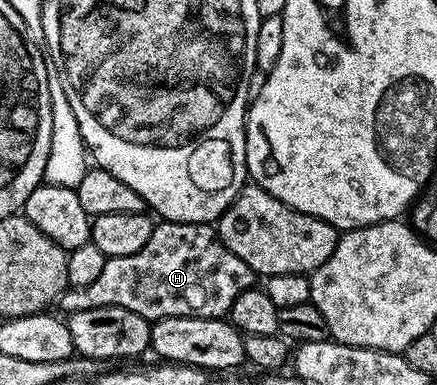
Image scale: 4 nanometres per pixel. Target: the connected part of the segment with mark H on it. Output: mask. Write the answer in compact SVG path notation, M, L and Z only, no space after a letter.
M163 221L152 226L146 245L135 255L113 255L108 258L105 269L94 279L68 286L59 296L57 307L63 313L84 311L94 307L120 307L144 315L148 321L165 317L201 317L222 319L228 314L241 292L256 286L257 276L252 267L245 265L237 253L228 249L220 239L218 230L211 223L173 223Z

